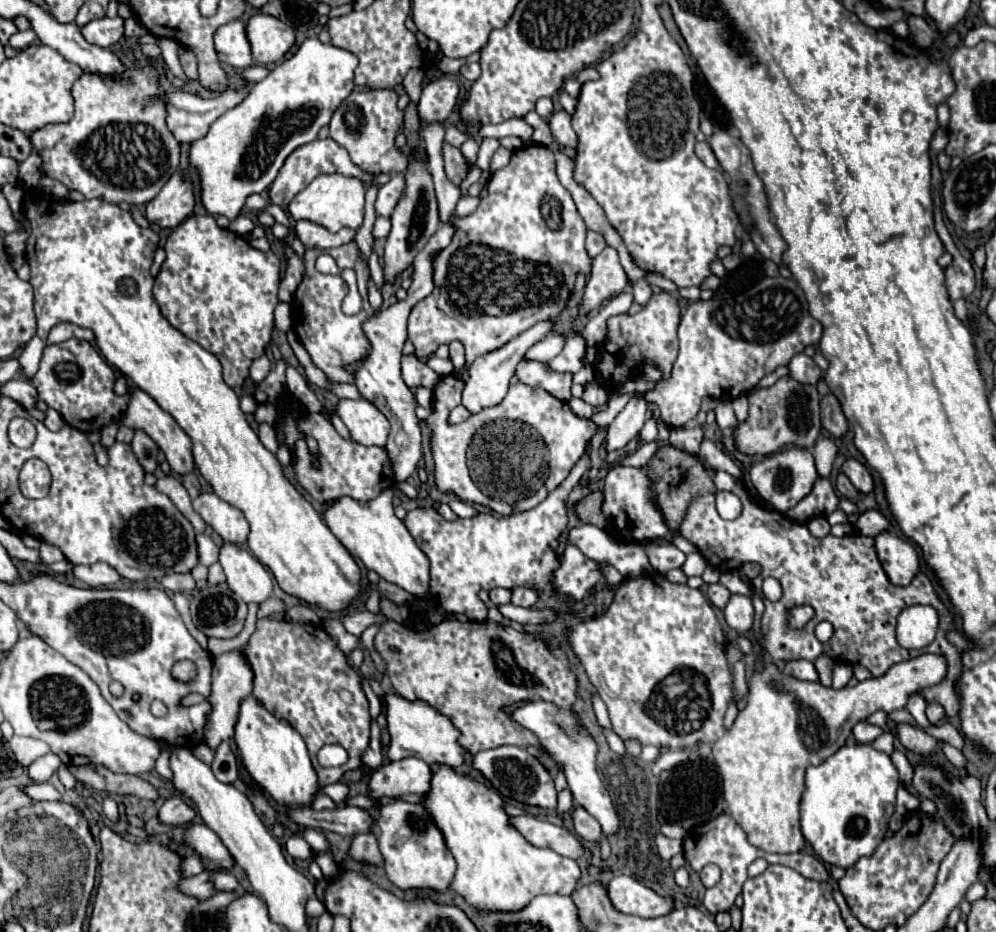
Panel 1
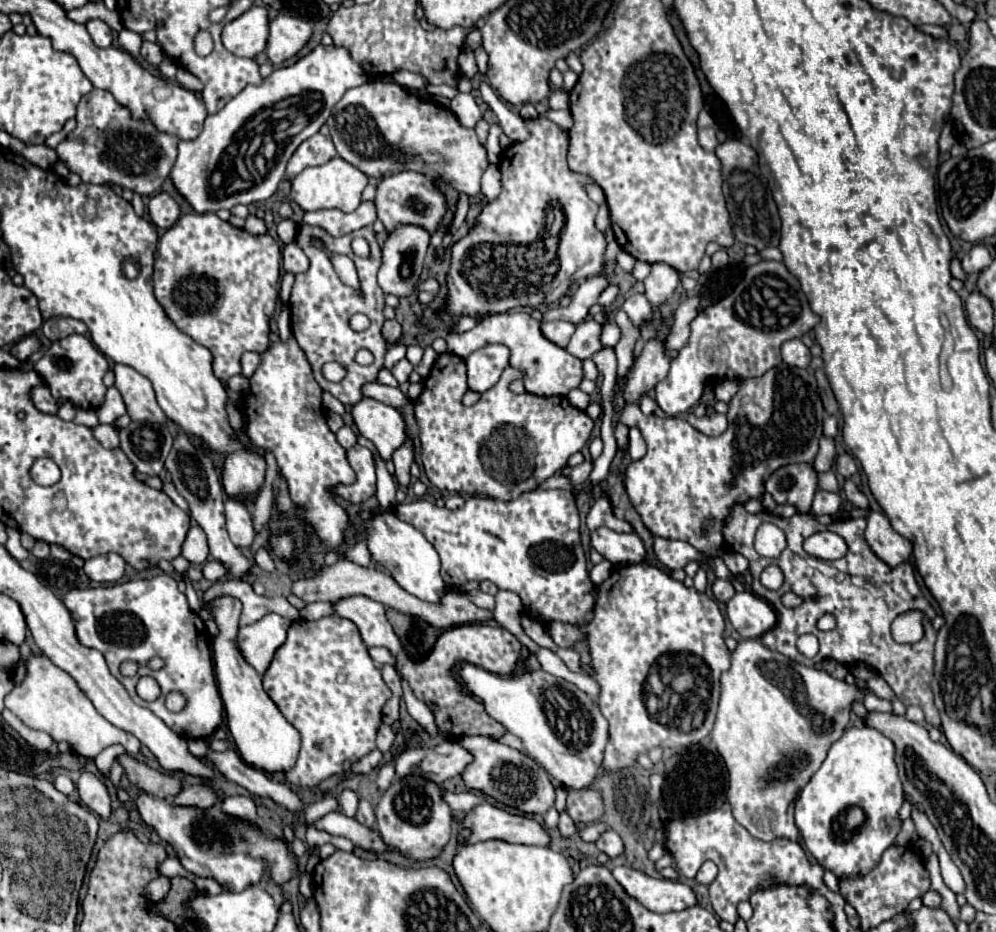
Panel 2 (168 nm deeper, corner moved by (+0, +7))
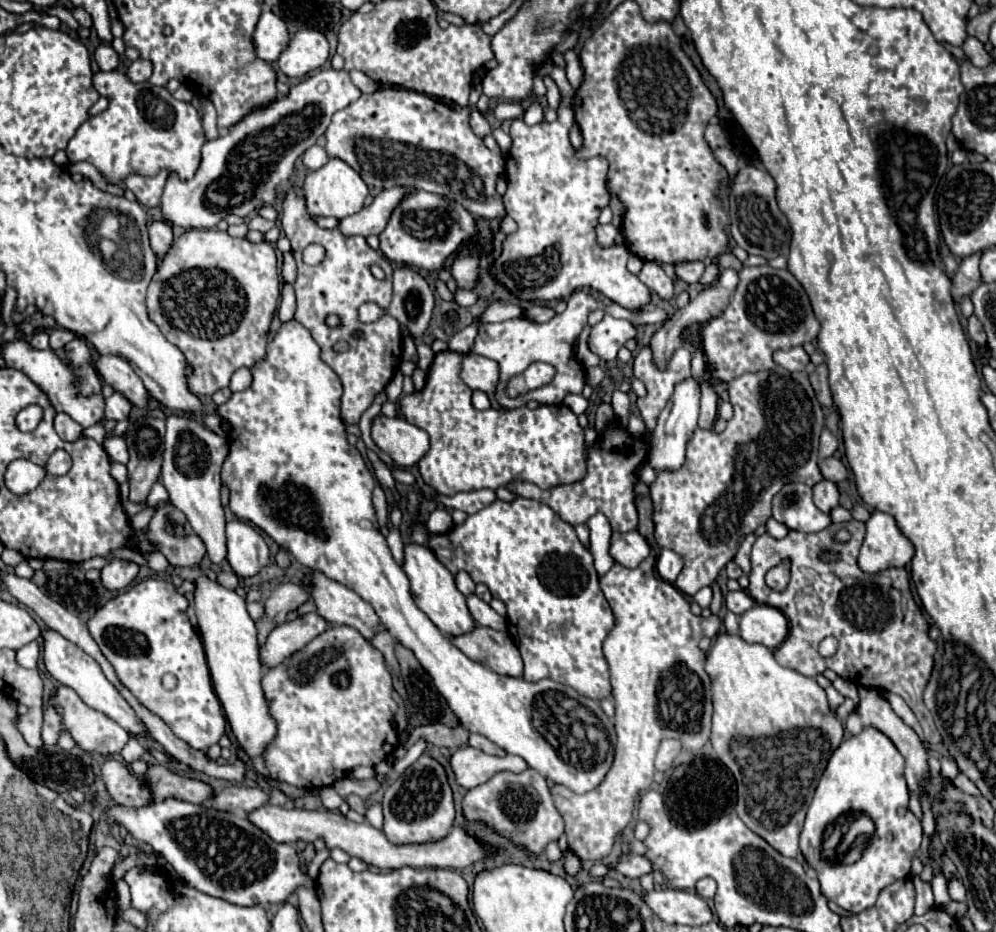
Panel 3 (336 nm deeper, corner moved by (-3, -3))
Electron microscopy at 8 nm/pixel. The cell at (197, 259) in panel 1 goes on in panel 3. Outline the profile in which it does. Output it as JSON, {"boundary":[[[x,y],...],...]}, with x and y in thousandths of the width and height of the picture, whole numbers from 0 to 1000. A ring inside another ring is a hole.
{"boundary":[[[186,247],[162,280],[162,288],[154,296],[148,311],[150,341],[160,350],[170,367],[174,367],[186,384],[194,391],[196,399],[190,414],[196,423],[216,423],[230,414],[238,395],[254,395],[266,384],[268,356],[282,318],[282,300],[278,289],[276,267],[270,260],[254,262],[248,255],[234,255],[222,247]]]}

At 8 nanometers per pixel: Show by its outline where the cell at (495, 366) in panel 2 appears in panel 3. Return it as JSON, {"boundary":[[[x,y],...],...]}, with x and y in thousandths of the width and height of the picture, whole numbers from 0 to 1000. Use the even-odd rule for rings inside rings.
{"boundary":[[[467,380],[465,395],[463,395],[463,408],[473,418],[483,418],[495,429],[499,412],[501,412],[501,393],[499,393],[499,388],[495,388],[491,384]]]}

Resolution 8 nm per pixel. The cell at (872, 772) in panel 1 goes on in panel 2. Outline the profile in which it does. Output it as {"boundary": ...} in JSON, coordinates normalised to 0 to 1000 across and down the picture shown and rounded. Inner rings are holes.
{"boundary":[[[857,779],[851,781],[833,800],[823,826],[803,850],[799,858],[797,880],[809,912],[821,923],[821,927],[825,927],[827,933],[837,936],[839,942],[855,942],[861,938],[867,940],[878,929],[882,929],[886,914],[900,903],[906,886],[906,880],[902,876],[906,863],[908,848],[898,818],[898,798],[878,781]],[[856,864],[867,869],[869,880],[857,895],[853,895],[849,903],[841,906],[845,899],[839,880]],[[888,878],[892,878],[892,888],[882,888]]]}

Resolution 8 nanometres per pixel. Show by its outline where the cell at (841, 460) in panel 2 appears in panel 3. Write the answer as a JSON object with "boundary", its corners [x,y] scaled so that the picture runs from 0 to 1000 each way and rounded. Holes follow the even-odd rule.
{"boundary":[[[830,491],[826,496],[822,496],[824,500],[824,509],[828,511],[828,515],[834,515],[834,517],[846,517],[850,515],[852,511],[852,504],[844,498],[844,494],[840,491]]]}

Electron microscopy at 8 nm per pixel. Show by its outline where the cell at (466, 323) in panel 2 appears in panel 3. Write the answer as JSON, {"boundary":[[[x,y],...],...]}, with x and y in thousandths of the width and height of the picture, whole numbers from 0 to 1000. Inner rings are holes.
{"boundary":[[[497,324],[491,330],[487,330],[487,335],[483,337],[481,348],[491,348],[491,345],[505,345],[517,339],[523,339],[525,333],[517,326],[505,326],[505,324]]]}

